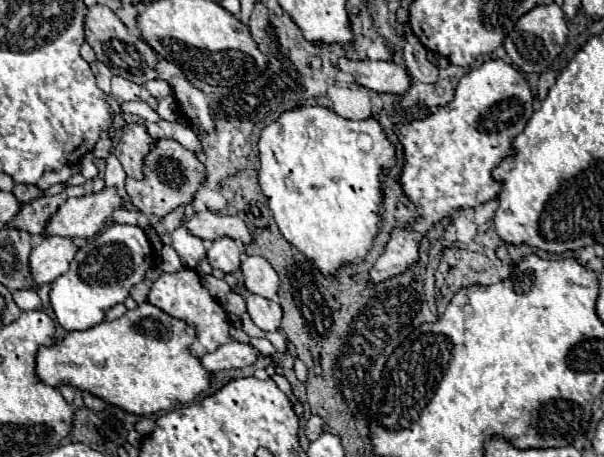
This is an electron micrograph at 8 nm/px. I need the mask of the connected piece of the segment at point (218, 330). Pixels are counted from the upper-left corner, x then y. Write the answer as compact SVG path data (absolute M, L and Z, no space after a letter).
M183 267L179 273L163 273L151 287L149 303L157 305L159 309L169 313L171 317L183 319L185 323L189 323L197 329L197 339L191 345L191 351L197 357L203 357L205 353L211 353L213 349L217 349L225 341L231 341L231 337L229 337L229 319L227 319L225 309L201 285L199 273L193 271L193 269Z

